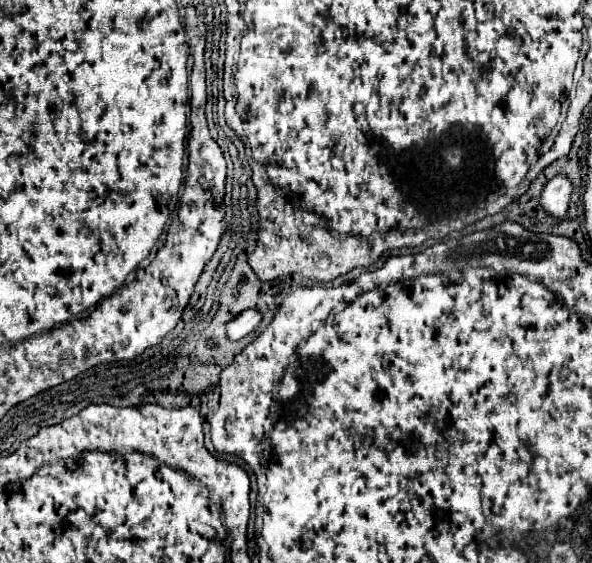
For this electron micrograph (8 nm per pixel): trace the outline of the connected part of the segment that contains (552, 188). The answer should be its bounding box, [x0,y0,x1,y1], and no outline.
[541,174,573,218]

